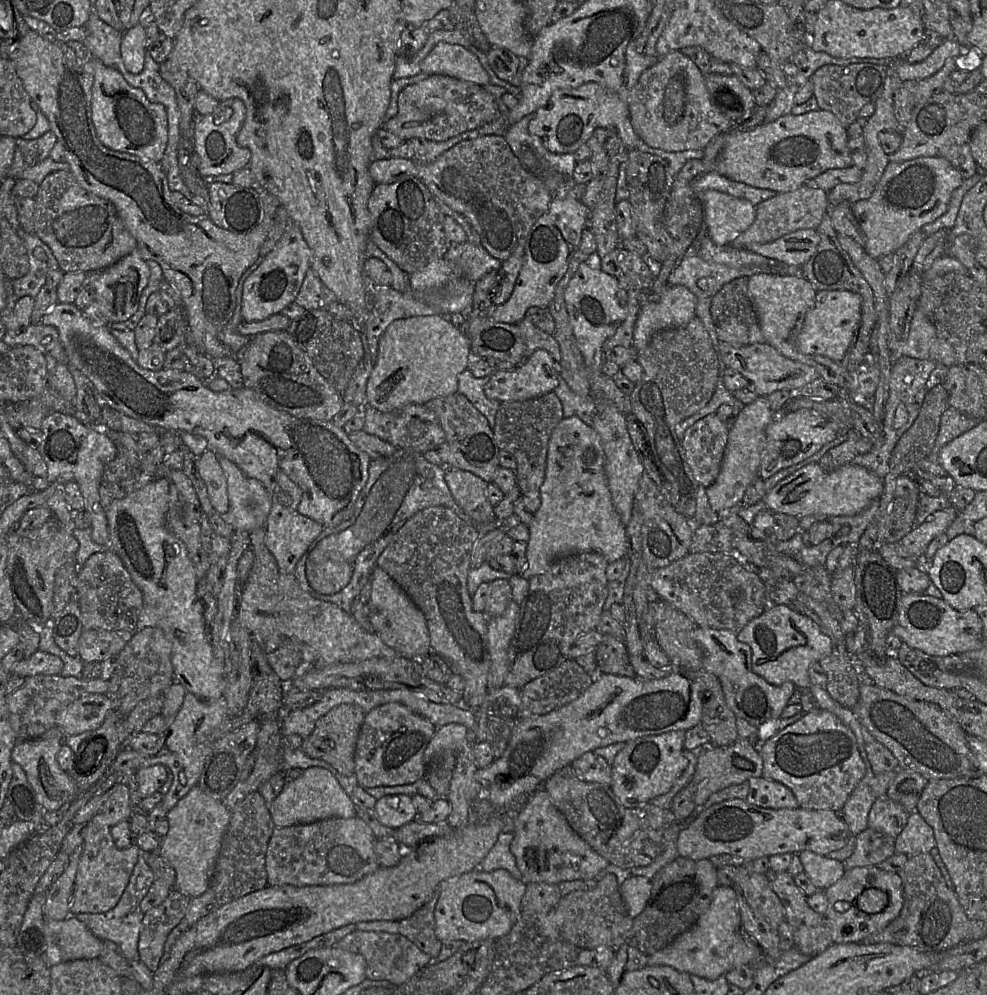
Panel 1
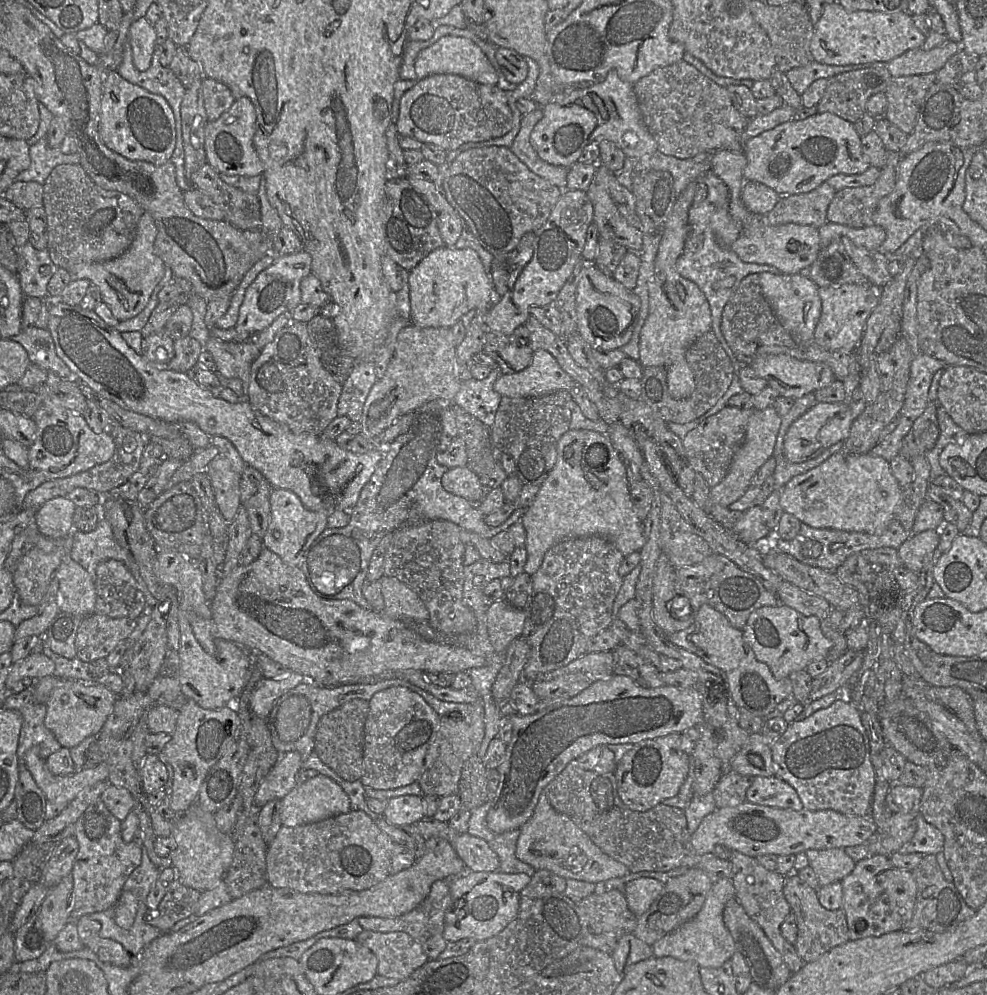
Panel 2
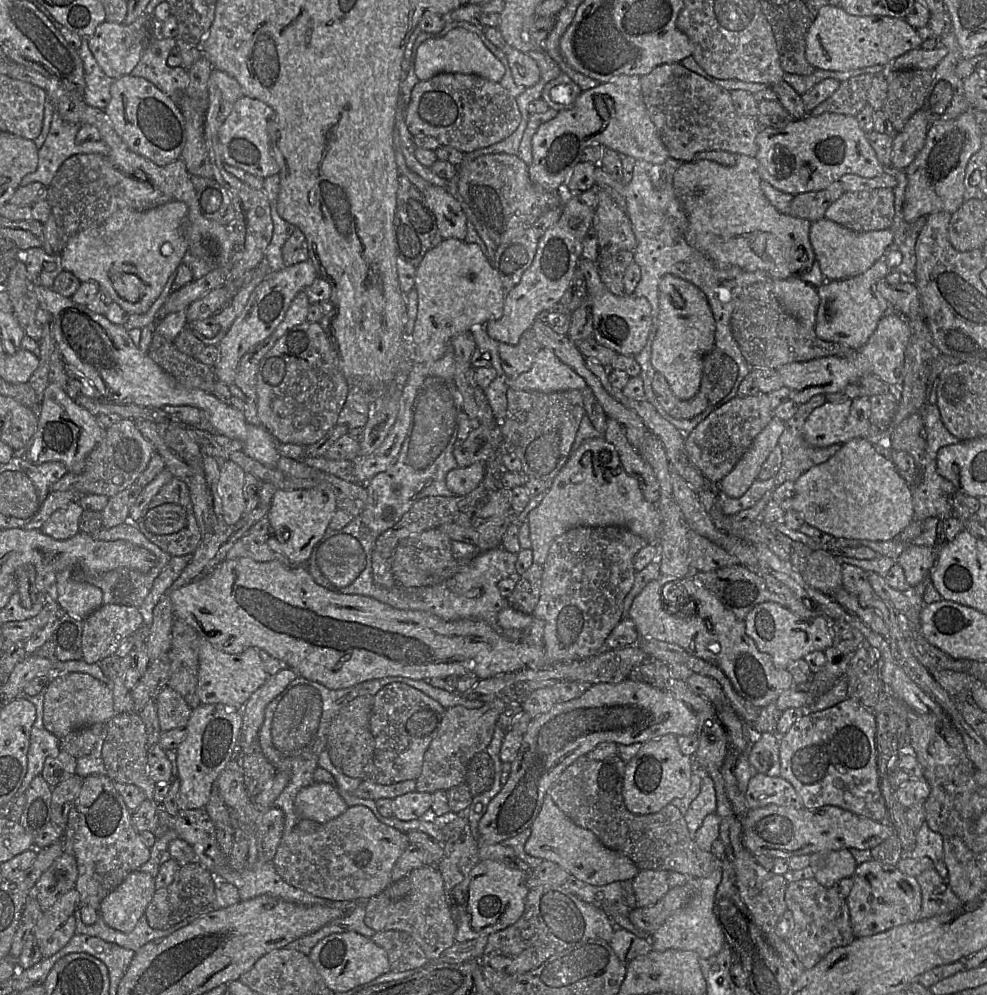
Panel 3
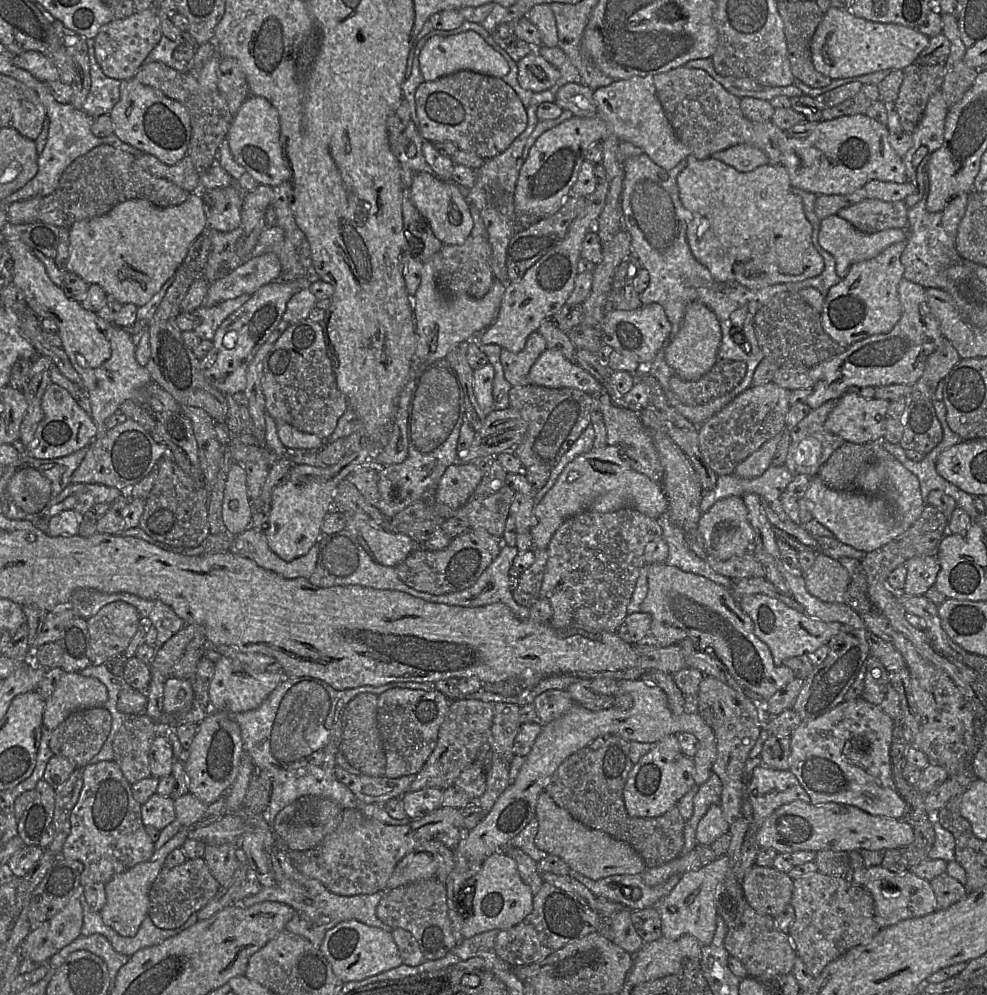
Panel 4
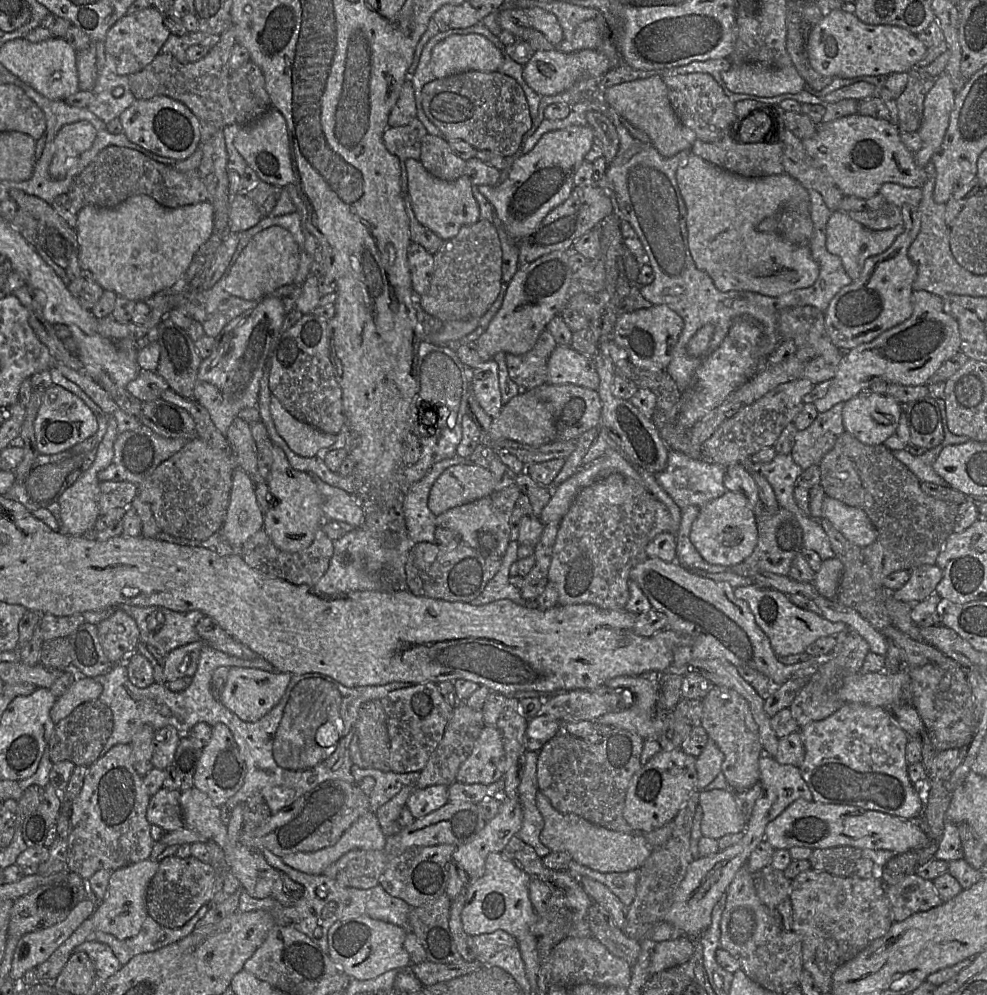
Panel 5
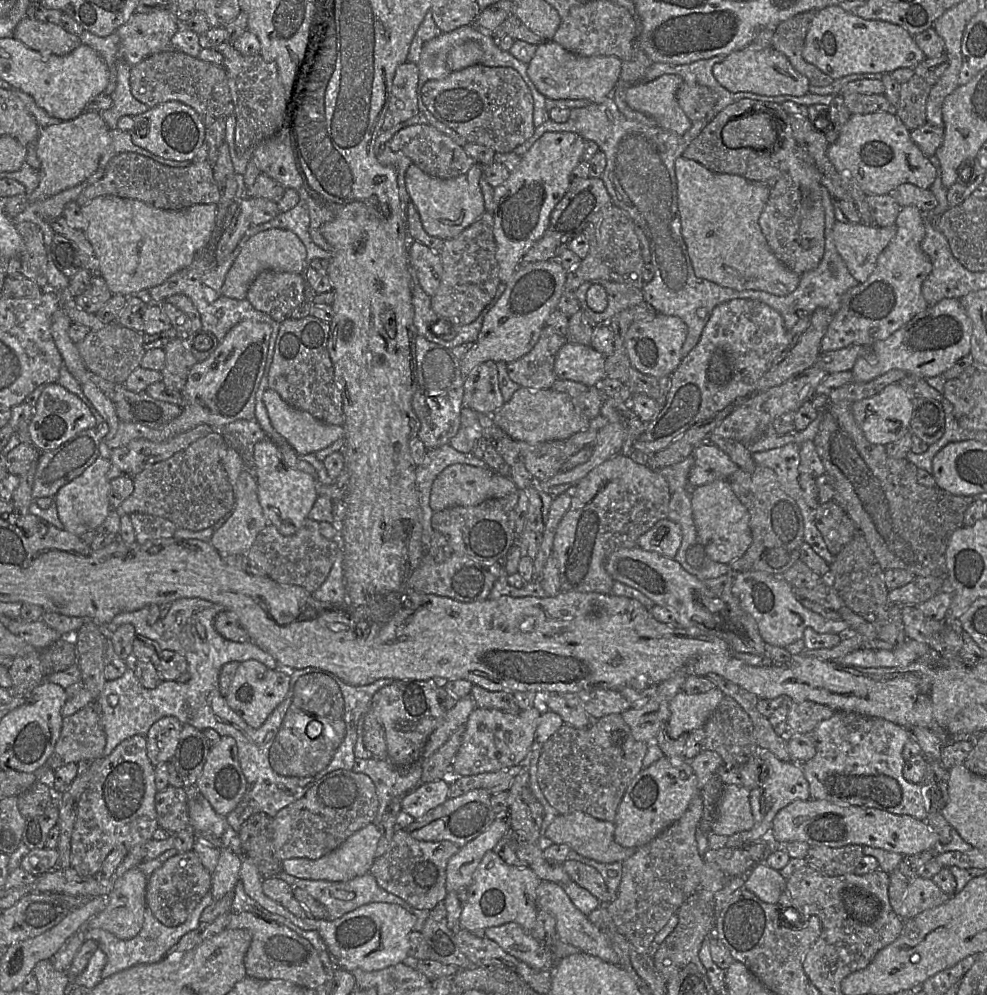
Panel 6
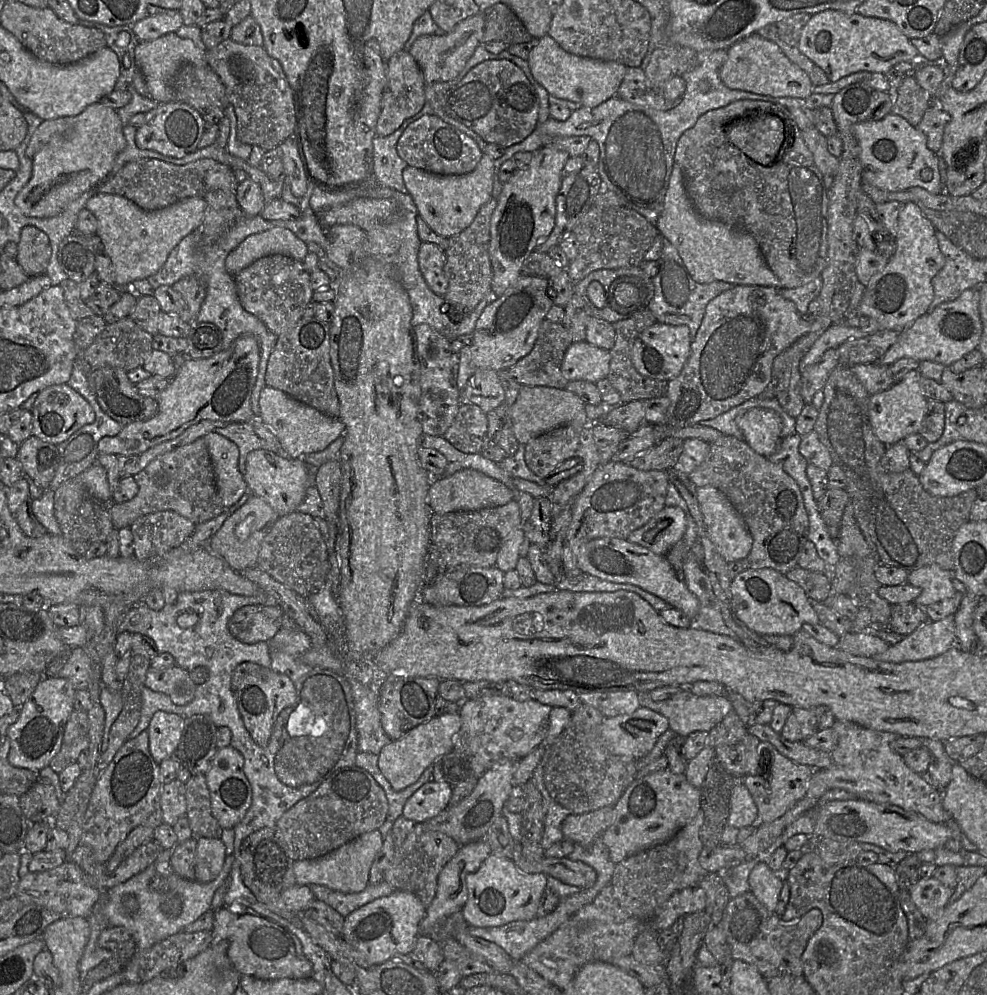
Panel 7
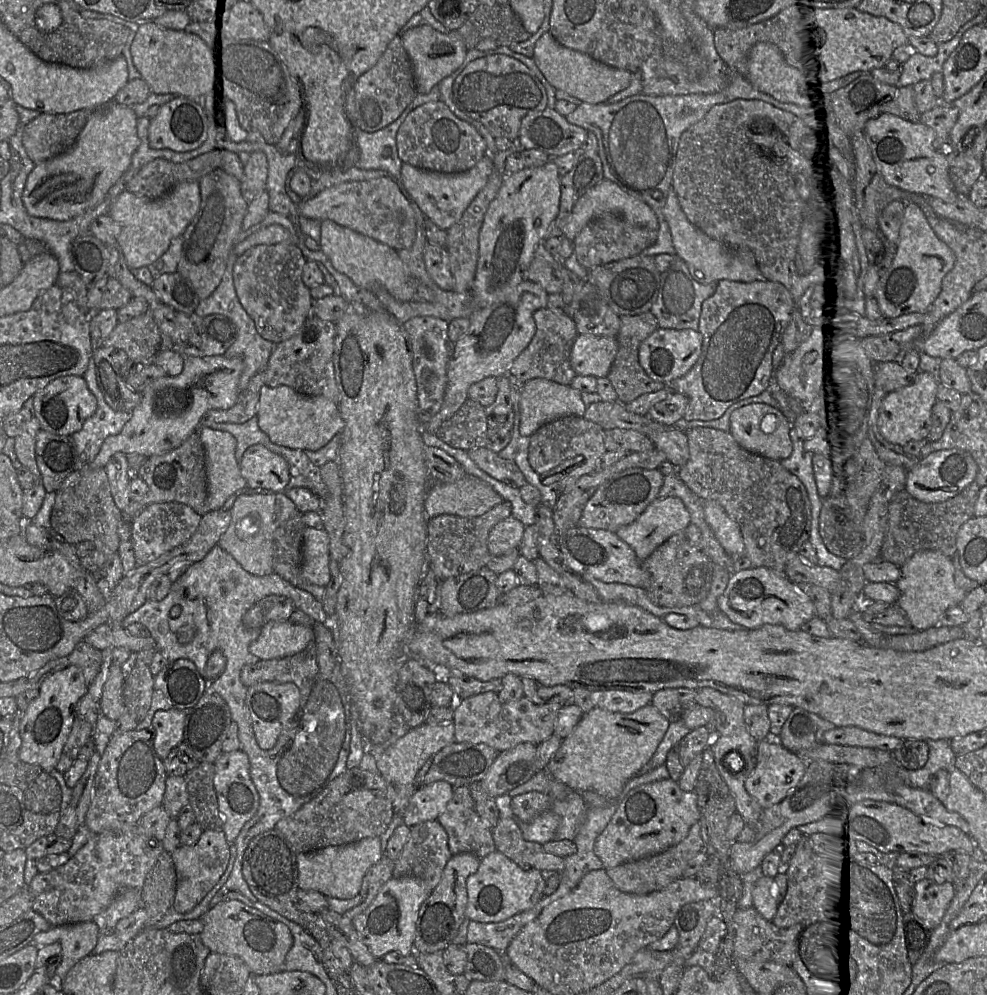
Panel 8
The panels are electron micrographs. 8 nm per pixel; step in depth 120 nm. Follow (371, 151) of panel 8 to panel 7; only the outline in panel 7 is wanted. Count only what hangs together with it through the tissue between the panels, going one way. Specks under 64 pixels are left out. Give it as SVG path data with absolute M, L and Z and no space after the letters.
M426 102L414 116L405 119L390 135L373 138L373 175L372 179L380 185L408 193L404 181L403 170L408 166L396 151L396 143L405 128L423 115L433 114L431 106Z

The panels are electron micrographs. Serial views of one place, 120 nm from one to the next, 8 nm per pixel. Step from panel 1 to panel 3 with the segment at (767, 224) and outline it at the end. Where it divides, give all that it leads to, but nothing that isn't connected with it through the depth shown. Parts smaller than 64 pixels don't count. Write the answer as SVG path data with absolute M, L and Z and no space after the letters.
M840 182L831 183L827 188L801 193L793 196L790 204L790 215L817 222L825 218L827 209L846 192Z

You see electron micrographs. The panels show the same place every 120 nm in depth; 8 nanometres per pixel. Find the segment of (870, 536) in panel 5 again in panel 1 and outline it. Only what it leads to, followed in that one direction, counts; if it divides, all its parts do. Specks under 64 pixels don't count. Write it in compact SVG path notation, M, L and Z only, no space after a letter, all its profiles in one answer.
M815 462L781 480L767 492L763 501L774 513L786 513L798 518L808 515L852 516L868 508L883 491L884 480L862 466L848 463L832 472L825 472Z

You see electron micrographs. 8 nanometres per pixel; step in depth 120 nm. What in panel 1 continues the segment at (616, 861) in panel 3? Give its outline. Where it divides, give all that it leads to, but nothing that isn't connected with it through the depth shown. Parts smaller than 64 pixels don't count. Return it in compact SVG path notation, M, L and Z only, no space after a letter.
M543 787L536 790L514 814L514 822L515 832L510 851L516 859L521 880L525 884L559 884L570 880L590 880L610 864L571 828Z

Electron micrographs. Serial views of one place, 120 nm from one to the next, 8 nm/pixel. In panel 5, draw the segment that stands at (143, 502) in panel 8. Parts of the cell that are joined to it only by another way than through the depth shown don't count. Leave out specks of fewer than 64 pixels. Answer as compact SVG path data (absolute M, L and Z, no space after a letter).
M200 438L189 440L177 453L160 463L137 485L138 497L146 502L162 532L175 537L205 540L225 520L236 457L229 448L211 447Z

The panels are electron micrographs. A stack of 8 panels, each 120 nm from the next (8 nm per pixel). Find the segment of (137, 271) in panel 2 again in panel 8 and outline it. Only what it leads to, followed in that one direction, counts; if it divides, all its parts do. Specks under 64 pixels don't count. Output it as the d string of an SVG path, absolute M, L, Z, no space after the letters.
M198 181L182 182L163 196L149 199L123 191L112 204L108 215L120 226L117 243L130 269L147 267L168 249L171 241L183 234L200 207Z

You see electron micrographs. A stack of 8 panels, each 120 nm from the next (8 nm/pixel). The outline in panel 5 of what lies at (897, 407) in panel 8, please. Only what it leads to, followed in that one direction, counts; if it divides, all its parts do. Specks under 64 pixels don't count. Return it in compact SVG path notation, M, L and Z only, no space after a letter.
M861 392L846 401L842 408L844 430L866 445L878 445L885 442L896 430L903 405L886 394Z

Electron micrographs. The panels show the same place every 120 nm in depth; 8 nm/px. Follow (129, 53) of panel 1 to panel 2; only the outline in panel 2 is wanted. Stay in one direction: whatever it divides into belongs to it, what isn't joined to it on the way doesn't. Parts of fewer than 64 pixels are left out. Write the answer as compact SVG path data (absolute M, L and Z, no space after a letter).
M145 16L133 21L128 33L128 42L132 49L133 64L137 70L144 72L150 67L156 40L154 25Z

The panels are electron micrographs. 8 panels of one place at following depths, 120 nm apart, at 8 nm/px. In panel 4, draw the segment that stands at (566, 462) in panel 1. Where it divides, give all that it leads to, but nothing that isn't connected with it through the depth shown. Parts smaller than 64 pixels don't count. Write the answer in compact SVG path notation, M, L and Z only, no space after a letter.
M606 445L599 449L577 456L566 465L555 484L534 508L537 524L530 529L533 539L533 549L547 549L550 540L560 525L569 517L586 510L600 513L617 511L623 507L631 506L642 514L658 519L668 510L668 501L661 483L656 483L644 474L635 471L619 454L615 446Z

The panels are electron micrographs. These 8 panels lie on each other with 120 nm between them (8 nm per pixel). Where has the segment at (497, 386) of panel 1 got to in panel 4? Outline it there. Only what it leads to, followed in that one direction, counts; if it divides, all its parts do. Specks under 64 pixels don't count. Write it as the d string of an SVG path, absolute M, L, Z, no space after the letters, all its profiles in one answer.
M547 348L533 364L529 372L529 382L548 388L576 388L591 395L600 395L602 384L576 362L568 360L560 351Z

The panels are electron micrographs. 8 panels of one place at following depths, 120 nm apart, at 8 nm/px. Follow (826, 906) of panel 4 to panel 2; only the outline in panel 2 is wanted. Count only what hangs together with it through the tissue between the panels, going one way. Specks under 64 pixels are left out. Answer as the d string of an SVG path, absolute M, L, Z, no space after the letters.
M792 872L786 876L783 893L796 917L798 931L793 945L804 963L814 961L832 948L849 941L845 912L841 908L828 910L823 907L817 889L801 880L797 873Z

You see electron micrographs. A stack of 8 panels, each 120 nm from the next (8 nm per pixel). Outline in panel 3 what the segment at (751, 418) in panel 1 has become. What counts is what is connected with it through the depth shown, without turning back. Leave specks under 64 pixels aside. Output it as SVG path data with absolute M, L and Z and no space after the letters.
M773 416L732 471L719 482L719 491L731 498L743 496L757 479L762 465L777 446L784 429L785 422Z

